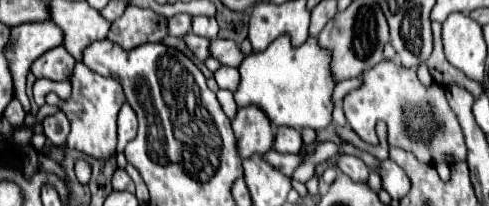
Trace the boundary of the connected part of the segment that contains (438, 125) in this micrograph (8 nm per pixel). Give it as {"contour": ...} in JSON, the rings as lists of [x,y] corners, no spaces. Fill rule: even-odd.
{"contour":[[[381,61],[373,69],[365,71],[361,89],[351,91],[343,99],[343,111],[351,129],[369,145],[379,145],[375,123],[385,121],[389,145],[415,153],[415,157],[423,163],[455,163],[463,161],[467,155],[463,133],[447,103],[445,89],[441,89],[437,83],[427,89],[417,79],[417,71],[403,67],[399,61]]]}

